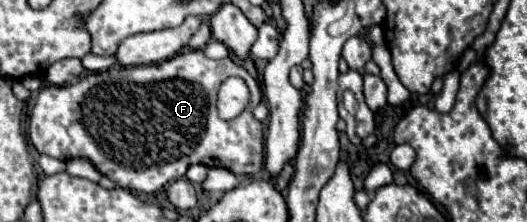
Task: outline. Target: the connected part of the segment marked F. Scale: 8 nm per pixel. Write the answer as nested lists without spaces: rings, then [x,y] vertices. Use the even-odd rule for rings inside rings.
[[[194,50],[194,52],[182,52],[178,54],[176,58],[170,58],[170,60],[164,60],[160,64],[150,64],[150,66],[132,66],[132,68],[122,68],[122,66],[112,66],[104,72],[92,72],[84,78],[80,78],[76,84],[68,84],[68,86],[44,86],[36,98],[36,104],[32,108],[32,114],[30,114],[30,128],[28,128],[28,136],[32,140],[32,144],[36,146],[36,150],[40,154],[46,154],[46,156],[52,156],[52,158],[58,158],[58,160],[70,160],[70,158],[80,158],[84,156],[86,160],[92,160],[92,164],[96,166],[96,170],[102,174],[102,176],[108,176],[110,180],[116,182],[116,186],[120,188],[130,188],[130,190],[136,190],[136,192],[156,192],[160,190],[166,182],[170,180],[178,180],[186,174],[188,166],[192,164],[206,164],[210,168],[214,166],[220,166],[220,168],[228,168],[232,170],[234,174],[248,174],[248,176],[254,176],[260,172],[262,164],[264,164],[264,136],[262,136],[262,122],[258,122],[254,116],[252,116],[252,110],[260,104],[262,100],[262,90],[258,86],[258,82],[248,74],[248,70],[236,62],[232,62],[230,58],[226,60],[212,60],[208,58],[202,50]],[[228,76],[240,76],[246,80],[248,88],[250,88],[250,104],[248,108],[234,120],[220,120],[218,118],[218,112],[216,112],[216,94],[218,94],[218,88],[220,84],[228,78]]]

